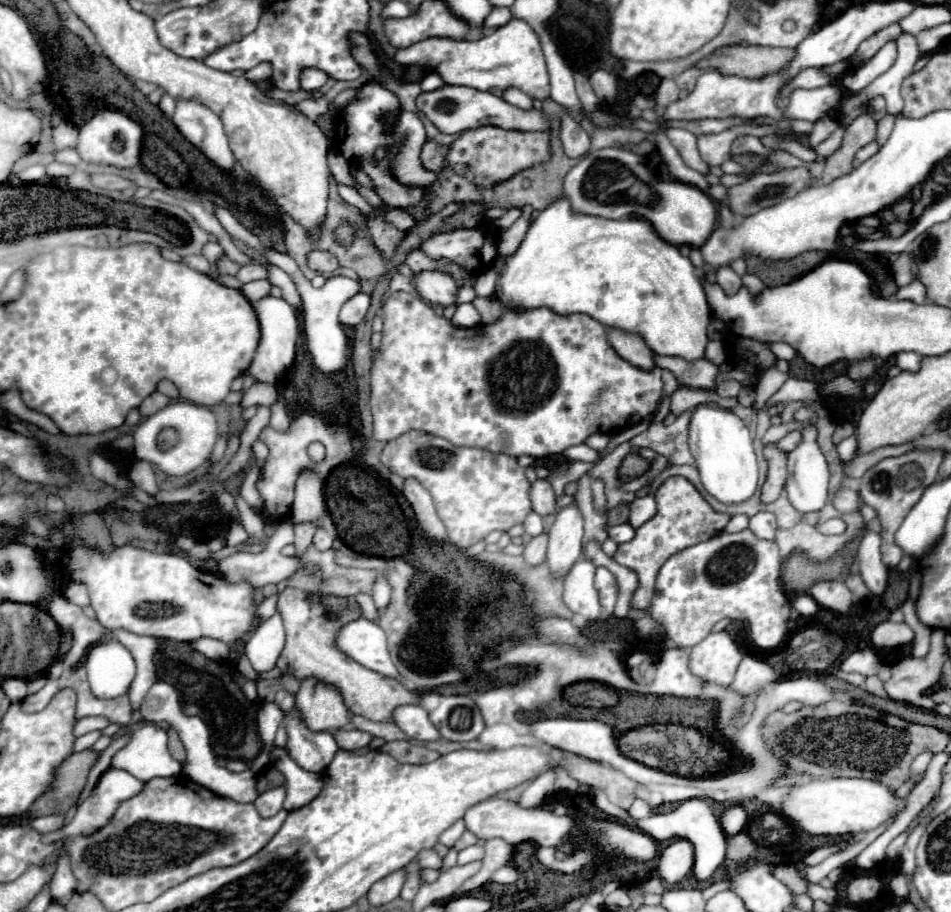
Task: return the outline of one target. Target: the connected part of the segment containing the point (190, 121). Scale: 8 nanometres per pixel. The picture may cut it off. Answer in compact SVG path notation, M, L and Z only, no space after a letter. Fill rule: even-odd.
M178 98L172 122L178 126L182 136L198 146L214 164L224 170L234 170L236 158L228 146L222 122L206 104L194 98Z

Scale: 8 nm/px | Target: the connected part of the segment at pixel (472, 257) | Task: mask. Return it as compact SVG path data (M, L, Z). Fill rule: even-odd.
M480 226L434 234L420 246L420 250L432 258L454 260L466 270L472 268L472 272L478 274L492 266L496 258L496 240L490 232L484 236L484 228Z

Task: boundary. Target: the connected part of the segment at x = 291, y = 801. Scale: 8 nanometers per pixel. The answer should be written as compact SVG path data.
M276 748L272 752L272 762L286 776L288 794L284 800L284 808L288 812L306 806L308 802L312 802L320 794L322 778L314 772L302 770L282 748Z

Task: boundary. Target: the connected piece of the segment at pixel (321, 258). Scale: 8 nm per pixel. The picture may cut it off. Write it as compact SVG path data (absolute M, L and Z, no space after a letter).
M310 250L306 256L306 262L312 270L316 270L320 274L332 272L338 268L338 260L330 252L322 252L322 250Z

